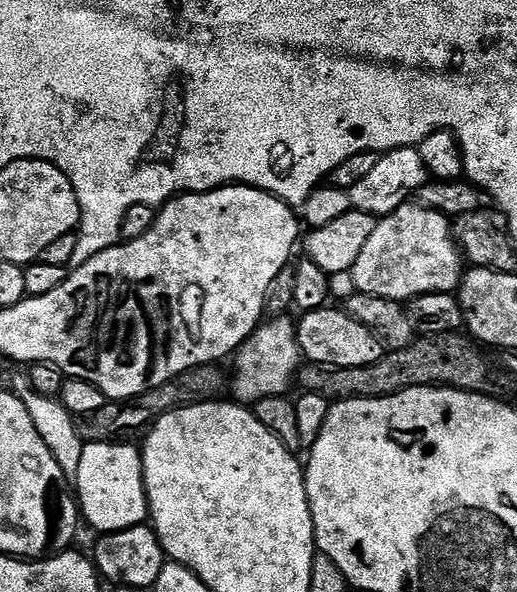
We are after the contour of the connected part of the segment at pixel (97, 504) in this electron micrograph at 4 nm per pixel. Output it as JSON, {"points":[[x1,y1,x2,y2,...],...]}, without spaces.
{"points":[[125,441,116,442,86,442,82,447,80,468,76,475,76,501,81,514,92,529,97,532,113,532,127,530,133,526,141,526,147,521,150,506,146,503,146,489,142,475,142,451,137,445,127,444]]}

